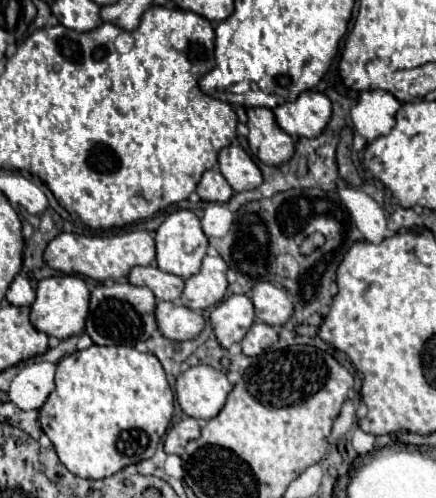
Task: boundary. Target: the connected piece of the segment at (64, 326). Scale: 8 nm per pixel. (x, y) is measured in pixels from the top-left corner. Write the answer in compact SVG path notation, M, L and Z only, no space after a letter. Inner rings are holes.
M60 275L60 277L42 279L36 287L36 301L32 305L30 323L38 331L46 335L54 335L60 341L68 339L84 331L84 323L88 315L88 301L90 301L90 291L85 280L78 275Z

